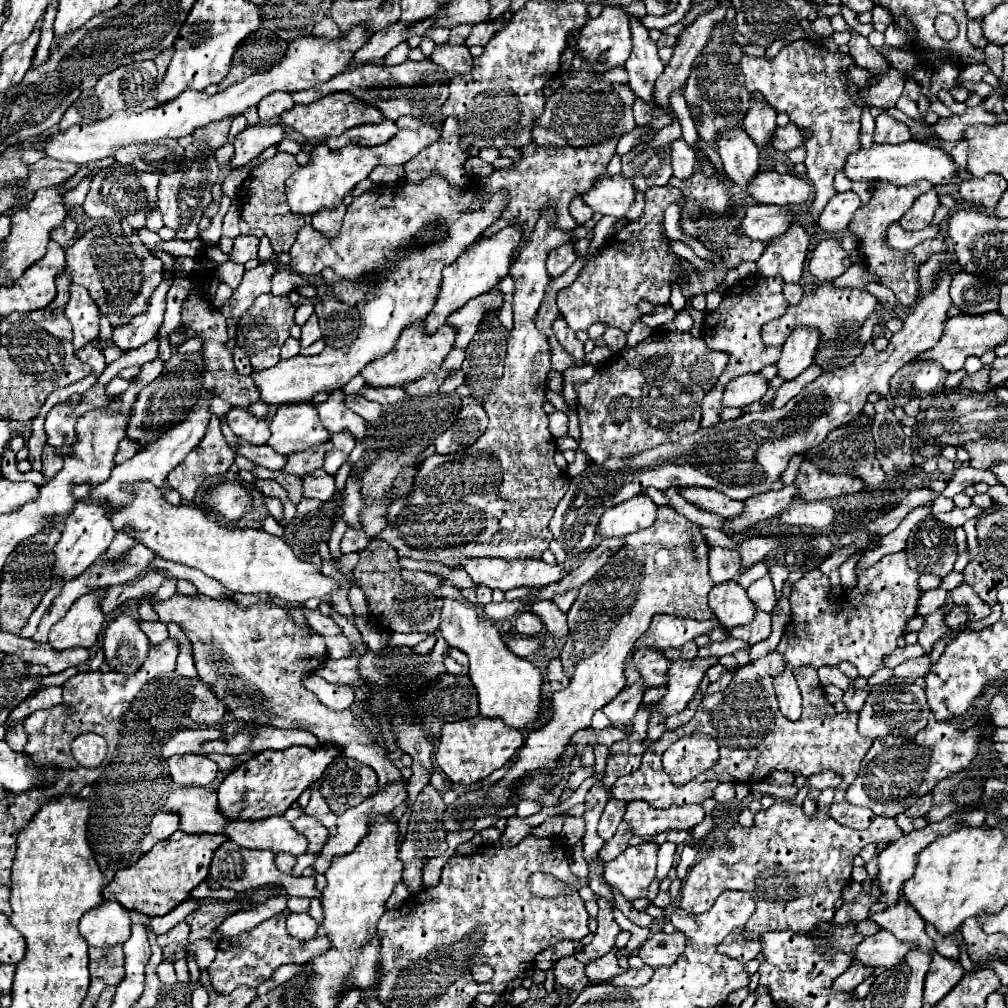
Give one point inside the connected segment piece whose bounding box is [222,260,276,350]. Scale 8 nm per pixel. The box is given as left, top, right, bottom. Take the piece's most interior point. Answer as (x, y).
(259, 280)

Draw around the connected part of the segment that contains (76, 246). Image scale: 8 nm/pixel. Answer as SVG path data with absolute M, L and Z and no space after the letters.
M120 222L90 228L70 248L66 248L66 268L76 284L88 288L94 302L114 328L132 320L148 308L148 300L162 280L162 262L142 244L138 234L124 234Z

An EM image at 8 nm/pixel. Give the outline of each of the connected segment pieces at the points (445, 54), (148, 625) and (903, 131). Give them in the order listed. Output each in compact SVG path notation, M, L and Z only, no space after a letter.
M436 44L432 52L432 62L440 64L450 76L468 74L472 70L472 56L466 46L452 46L452 44Z
M140 622L140 630L148 636L150 644L160 644L168 638L168 626L164 622Z
M882 112L876 118L876 130L874 130L874 142L876 144L900 144L900 142L908 142L910 138L912 136L910 136L908 126L894 120L886 112Z

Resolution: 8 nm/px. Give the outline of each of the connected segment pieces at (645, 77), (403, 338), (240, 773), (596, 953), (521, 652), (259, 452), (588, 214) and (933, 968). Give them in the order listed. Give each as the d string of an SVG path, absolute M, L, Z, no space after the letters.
M636 16L630 18L630 32L632 32L632 54L628 58L628 64L624 64L630 76L628 84L638 98L656 108L654 82L664 72L664 62L658 56L656 44L648 38L648 30L638 22Z
M418 320L416 324L410 324L408 328L404 328L404 332L400 334L400 340L396 340L396 346L392 348L392 352L372 360L372 364L368 364L368 368L362 370L362 376L364 376L366 384L372 384L372 386L400 386L404 382L416 380L424 374L440 372L440 366L442 366L444 358L450 354L452 346L454 346L456 328L452 328L450 324L442 324L436 334L426 334L424 326L426 326L424 320Z
M320 742L318 748L292 746L286 750L264 750L242 762L218 788L220 812L230 820L264 820L272 814L284 814L304 790L308 790L332 760L336 760L342 750L336 744Z
M598 898L597 922L598 927L592 942L588 946L584 946L582 952L576 954L576 958L582 964L588 964L600 956L606 956L615 946L620 926L616 924L616 920L612 916L612 904L608 902L608 898Z
M512 638L506 644L516 656L530 656L542 646L542 638Z
M238 440L238 454L252 460L258 466L268 468L268 470L280 470L286 464L286 456L276 454L268 446L254 446L248 440Z
M580 196L572 200L572 204L570 204L570 208L568 208L568 210L570 210L570 214L572 214L572 218L576 220L576 224L578 224L578 226L582 226L582 224L584 224L586 220L590 220L590 218L592 218L592 214L594 214L594 212L592 212L592 208L588 208L588 206L582 202L582 198L580 198Z
M934 952L924 981L923 1000L936 1004L960 982L962 976L964 976L964 970L958 960L944 958L938 952Z

